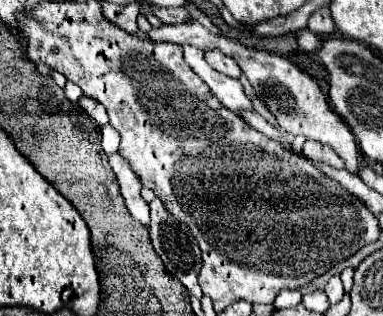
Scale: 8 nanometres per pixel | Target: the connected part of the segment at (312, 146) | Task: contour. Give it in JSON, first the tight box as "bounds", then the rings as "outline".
{"bounds":[302,141,346,169],"outline":[[[306,141],[304,147],[302,147],[302,153],[304,153],[308,159],[312,159],[312,161],[326,163],[326,165],[330,165],[330,167],[334,167],[334,169],[346,169],[344,159],[342,159],[334,149],[330,149],[328,145],[322,145],[322,143],[318,143],[318,141]]]}

